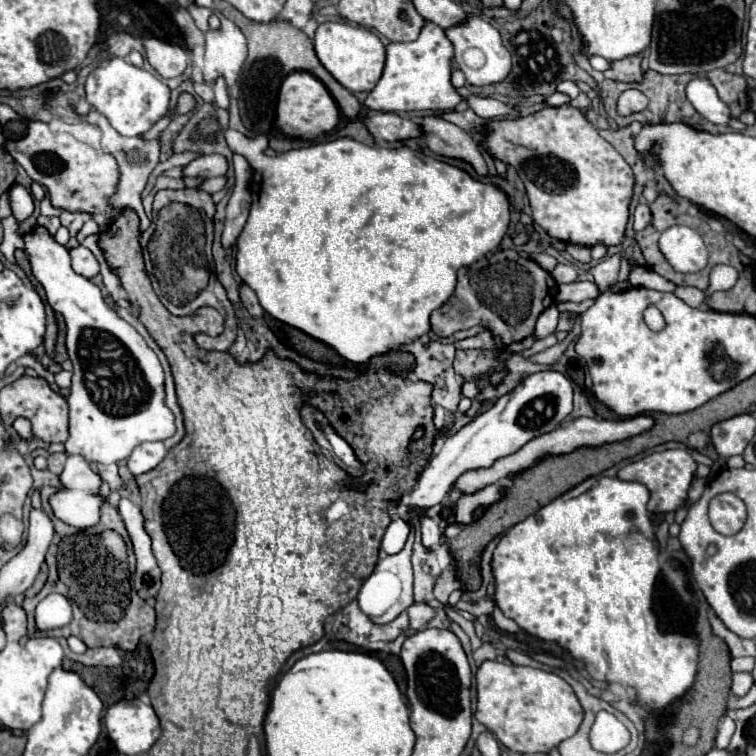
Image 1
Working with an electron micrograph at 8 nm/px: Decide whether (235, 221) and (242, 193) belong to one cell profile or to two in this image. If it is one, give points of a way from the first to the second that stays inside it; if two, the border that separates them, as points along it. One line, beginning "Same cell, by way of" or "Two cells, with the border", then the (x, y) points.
Same cell, by way of (242, 217)

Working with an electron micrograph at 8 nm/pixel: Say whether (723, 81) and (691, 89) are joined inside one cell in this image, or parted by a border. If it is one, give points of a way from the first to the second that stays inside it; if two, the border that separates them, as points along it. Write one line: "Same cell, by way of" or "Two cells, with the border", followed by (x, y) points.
Two cells, with the border (704, 76), (713, 83), (720, 100), (730, 108), (733, 119)

